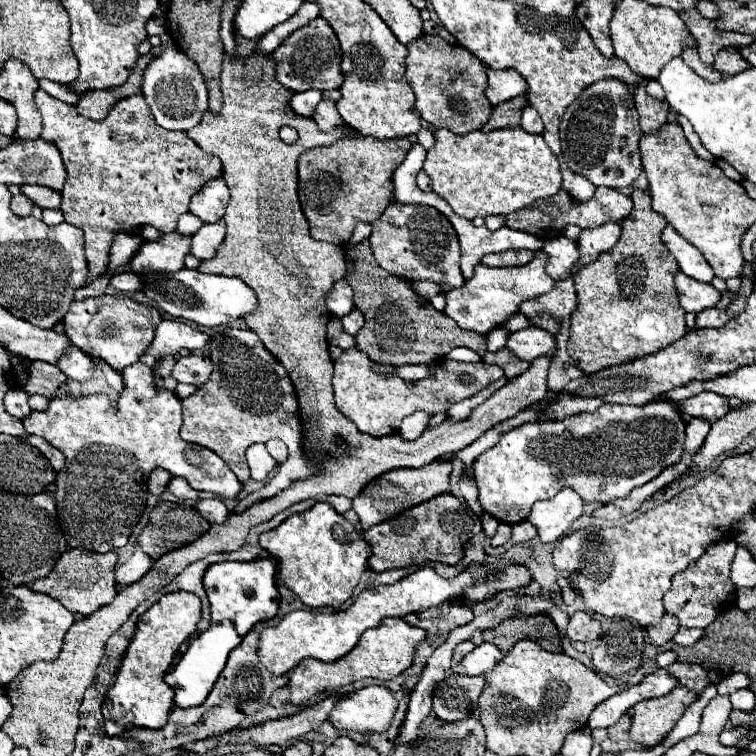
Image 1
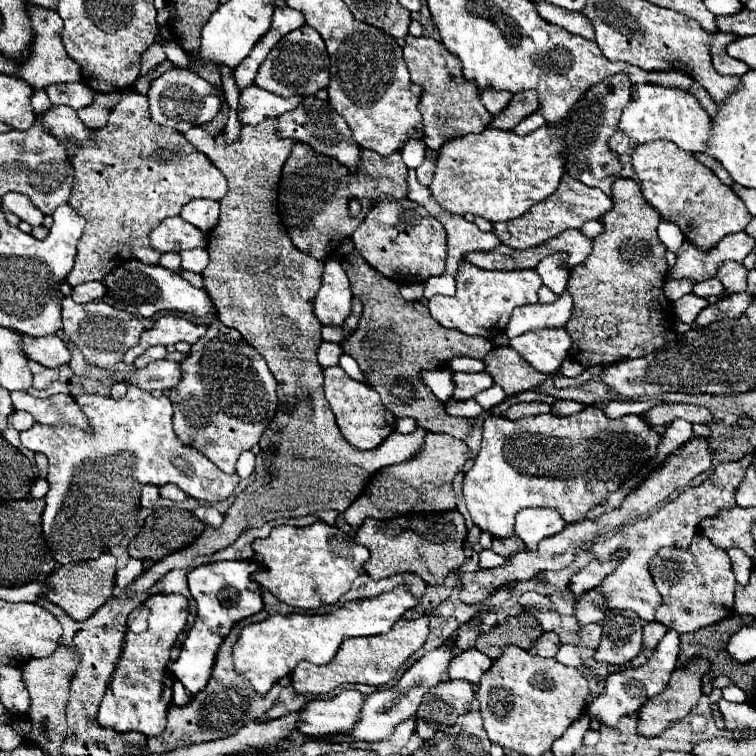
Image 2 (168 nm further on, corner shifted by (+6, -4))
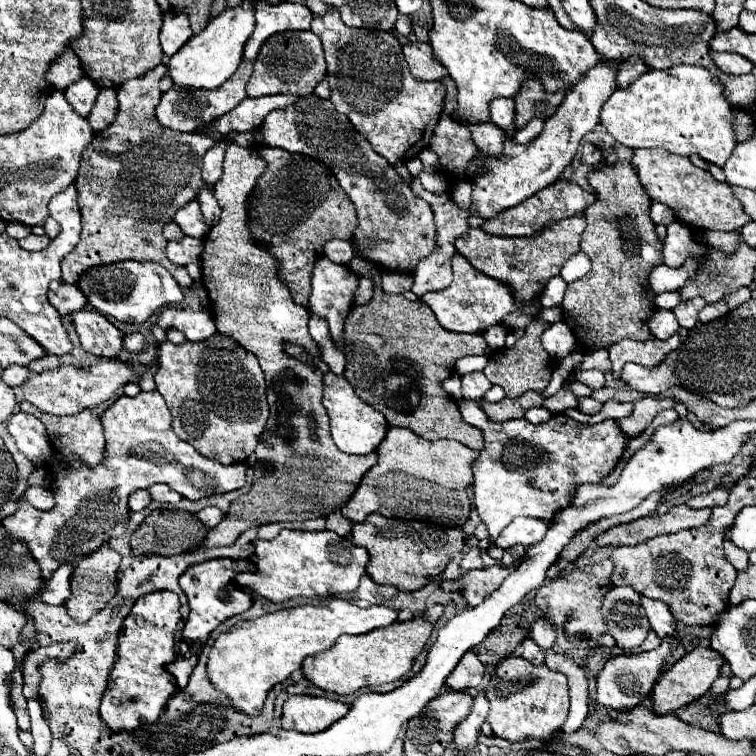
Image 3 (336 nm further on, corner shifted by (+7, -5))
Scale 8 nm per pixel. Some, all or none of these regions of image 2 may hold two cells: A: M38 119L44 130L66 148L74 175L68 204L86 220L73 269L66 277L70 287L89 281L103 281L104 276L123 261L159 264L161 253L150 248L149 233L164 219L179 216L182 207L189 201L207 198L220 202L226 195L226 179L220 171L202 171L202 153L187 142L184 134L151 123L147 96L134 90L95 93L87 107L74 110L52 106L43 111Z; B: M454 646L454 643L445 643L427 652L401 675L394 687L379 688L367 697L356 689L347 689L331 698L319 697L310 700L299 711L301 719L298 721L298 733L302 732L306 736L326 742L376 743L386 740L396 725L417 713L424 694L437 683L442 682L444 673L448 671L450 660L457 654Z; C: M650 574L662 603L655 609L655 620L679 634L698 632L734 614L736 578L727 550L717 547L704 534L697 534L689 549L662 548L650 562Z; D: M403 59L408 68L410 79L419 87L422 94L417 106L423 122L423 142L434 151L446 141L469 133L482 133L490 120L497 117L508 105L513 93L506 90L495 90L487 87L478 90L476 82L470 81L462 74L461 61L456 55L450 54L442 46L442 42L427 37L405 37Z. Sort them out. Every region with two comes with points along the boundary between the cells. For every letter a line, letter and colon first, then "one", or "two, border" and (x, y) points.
A: two, border (121, 92), (102, 127), (88, 127), (77, 116), (77, 110)
B: two, border (365, 696), (359, 720), (347, 734), (326, 735), (318, 738)
C: one
D: two, border (479, 90), (479, 101), (493, 116)

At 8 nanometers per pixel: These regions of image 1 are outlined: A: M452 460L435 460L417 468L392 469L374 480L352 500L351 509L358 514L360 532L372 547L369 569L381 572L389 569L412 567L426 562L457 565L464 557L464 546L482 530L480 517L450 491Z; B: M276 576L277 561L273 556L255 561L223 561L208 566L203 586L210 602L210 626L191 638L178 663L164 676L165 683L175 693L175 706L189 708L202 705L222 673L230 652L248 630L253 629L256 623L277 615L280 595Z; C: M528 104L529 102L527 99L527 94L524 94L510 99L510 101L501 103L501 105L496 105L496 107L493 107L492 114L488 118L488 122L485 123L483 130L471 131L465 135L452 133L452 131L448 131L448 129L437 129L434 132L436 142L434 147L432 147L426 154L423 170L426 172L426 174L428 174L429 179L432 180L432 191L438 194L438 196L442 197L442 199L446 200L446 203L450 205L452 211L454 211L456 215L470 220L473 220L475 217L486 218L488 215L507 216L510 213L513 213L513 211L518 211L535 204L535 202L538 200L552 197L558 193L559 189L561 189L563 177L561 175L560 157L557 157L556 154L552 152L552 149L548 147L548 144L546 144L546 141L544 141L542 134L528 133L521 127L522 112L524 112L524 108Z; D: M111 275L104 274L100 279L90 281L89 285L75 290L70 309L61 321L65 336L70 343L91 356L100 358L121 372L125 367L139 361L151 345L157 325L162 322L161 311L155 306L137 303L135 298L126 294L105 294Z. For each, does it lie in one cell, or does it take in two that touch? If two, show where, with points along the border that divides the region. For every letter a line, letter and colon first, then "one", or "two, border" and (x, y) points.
A: two, border (448, 493), (444, 492), (415, 504), (390, 518), (370, 526), (362, 533)
B: one
C: two, border (520, 127), (501, 128), (483, 130)
D: two, border (104, 294), (88, 296), (73, 300)

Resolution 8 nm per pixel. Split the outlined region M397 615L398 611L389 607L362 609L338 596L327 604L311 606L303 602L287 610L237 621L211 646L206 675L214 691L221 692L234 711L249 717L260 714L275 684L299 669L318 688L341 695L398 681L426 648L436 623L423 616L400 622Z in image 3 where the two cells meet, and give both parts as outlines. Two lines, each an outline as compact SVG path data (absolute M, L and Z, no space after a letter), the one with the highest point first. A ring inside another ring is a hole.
M336 597L329 600L327 604L298 605L289 609L275 611L252 620L237 621L233 627L221 632L208 654L206 675L214 691L221 692L230 701L230 707L234 711L241 712L243 715L254 717L260 714L263 709L269 691L272 691L275 684L284 682L285 679L292 677L292 673L302 669L303 662L308 656L314 656L318 652L324 652L331 646L339 636L361 635L372 632L372 630L390 626L398 620L398 611L382 605L374 605L370 608L359 608L347 600Z
M417 616L407 622L393 622L390 626L374 629L367 634L344 634L328 650L306 657L302 672L318 688L341 695L353 694L368 686L398 681L411 670L415 658L426 648L435 624L423 616Z

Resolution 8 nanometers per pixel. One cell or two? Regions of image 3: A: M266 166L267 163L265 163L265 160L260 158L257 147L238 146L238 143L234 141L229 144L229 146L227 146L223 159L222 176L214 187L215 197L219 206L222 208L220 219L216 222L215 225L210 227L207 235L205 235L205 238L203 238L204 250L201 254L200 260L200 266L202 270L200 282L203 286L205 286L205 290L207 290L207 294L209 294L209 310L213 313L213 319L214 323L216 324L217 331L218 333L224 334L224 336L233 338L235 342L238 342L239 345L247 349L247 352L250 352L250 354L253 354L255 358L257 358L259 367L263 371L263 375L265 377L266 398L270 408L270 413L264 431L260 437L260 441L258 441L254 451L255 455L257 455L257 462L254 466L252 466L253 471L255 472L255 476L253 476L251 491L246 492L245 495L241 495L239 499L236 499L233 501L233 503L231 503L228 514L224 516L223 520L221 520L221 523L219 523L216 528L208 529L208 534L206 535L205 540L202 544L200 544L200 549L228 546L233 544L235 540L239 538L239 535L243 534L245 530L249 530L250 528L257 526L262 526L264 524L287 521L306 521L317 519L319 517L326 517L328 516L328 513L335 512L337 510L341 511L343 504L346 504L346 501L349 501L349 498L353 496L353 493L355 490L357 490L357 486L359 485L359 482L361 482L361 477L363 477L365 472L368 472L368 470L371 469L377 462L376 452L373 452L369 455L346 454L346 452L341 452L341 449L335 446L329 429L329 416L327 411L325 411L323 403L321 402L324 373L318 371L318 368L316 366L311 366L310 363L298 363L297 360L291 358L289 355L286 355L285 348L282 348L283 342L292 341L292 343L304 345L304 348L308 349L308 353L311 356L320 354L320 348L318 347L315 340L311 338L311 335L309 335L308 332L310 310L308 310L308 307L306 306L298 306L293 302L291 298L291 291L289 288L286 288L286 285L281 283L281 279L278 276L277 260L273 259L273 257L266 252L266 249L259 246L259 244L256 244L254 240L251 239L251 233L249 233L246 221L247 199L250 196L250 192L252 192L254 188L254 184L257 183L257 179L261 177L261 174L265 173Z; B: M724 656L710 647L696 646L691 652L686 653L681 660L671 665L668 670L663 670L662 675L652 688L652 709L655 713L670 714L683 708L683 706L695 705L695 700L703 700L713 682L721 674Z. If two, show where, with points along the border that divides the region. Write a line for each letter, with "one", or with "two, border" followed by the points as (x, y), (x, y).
A: one
B: one

